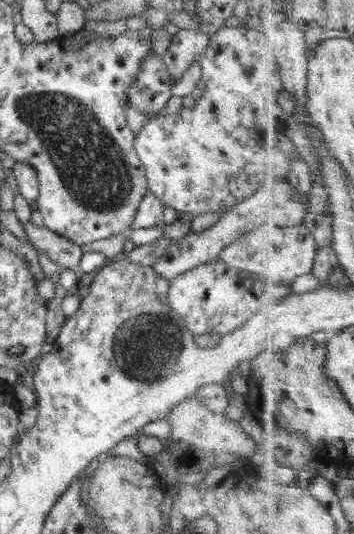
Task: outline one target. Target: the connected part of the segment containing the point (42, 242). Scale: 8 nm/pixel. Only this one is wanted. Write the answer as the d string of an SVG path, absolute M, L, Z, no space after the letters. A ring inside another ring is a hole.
M38 219L24 224L28 236L28 243L36 249L46 253L54 263L60 263L65 269L78 270L82 259L82 246L69 239L55 234L50 229L41 225Z

